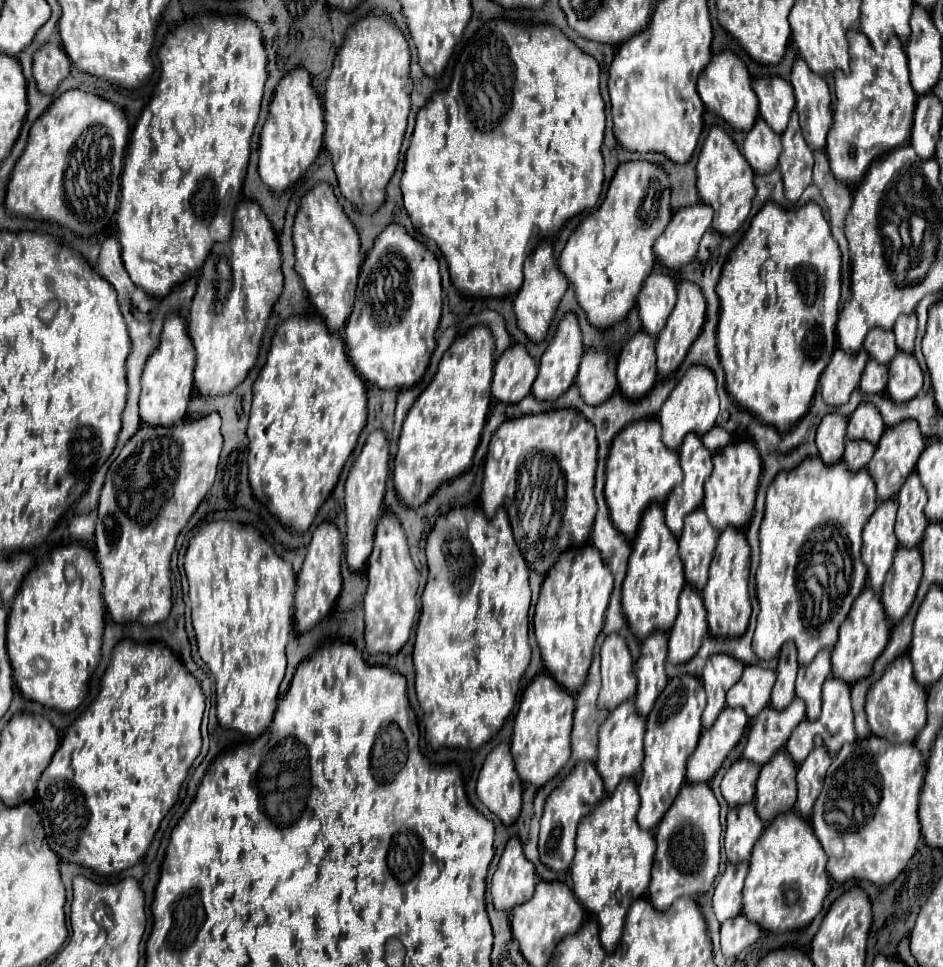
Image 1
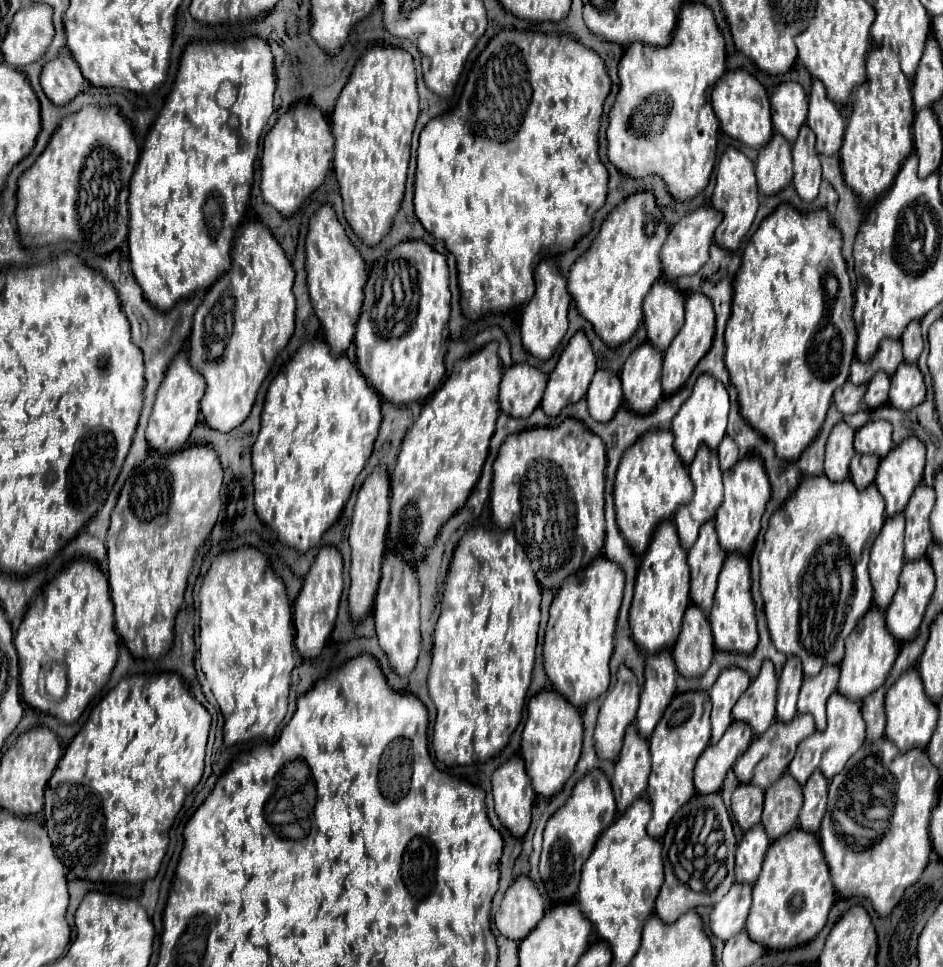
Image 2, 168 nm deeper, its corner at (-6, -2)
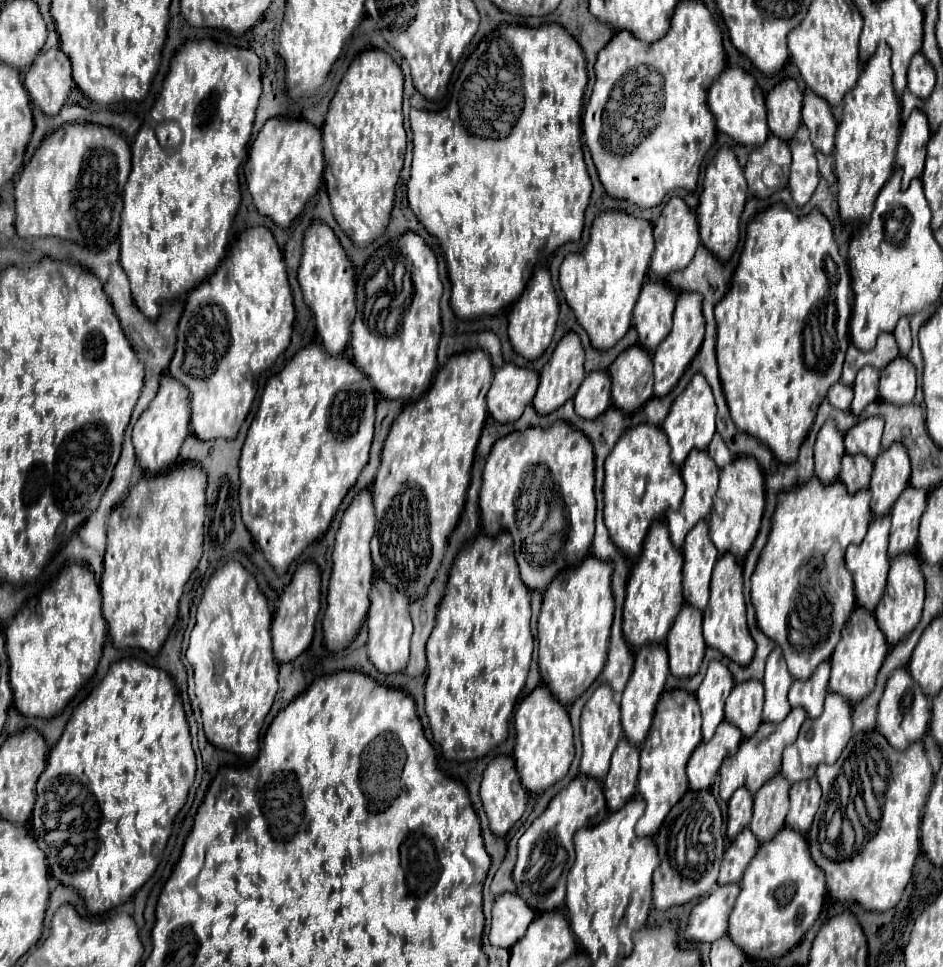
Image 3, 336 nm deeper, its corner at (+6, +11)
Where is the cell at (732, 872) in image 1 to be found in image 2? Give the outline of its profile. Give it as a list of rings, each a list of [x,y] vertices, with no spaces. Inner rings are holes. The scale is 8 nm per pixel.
[[[733,884],[721,902],[715,904],[709,920],[709,928],[715,938],[727,942],[731,936],[739,934],[745,928],[745,920],[751,906],[751,886]]]

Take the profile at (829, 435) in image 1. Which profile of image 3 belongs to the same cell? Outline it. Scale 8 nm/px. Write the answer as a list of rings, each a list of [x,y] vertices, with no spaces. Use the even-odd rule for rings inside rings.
[[[829,419],[829,423],[821,427],[815,441],[815,475],[821,479],[821,483],[829,485],[837,481],[843,455],[843,433],[837,429],[833,419]]]

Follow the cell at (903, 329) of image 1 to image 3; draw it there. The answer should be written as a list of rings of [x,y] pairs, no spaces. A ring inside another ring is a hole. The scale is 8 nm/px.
[[[901,317],[895,331],[893,331],[897,345],[899,345],[899,353],[903,357],[907,357],[909,349],[911,349],[911,331],[909,331],[909,317]]]

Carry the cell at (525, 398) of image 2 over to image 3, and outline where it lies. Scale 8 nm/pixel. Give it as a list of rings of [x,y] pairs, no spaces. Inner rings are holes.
[[[505,363],[495,371],[491,389],[487,393],[489,415],[499,423],[517,421],[523,409],[531,403],[539,385],[539,375],[531,369]]]

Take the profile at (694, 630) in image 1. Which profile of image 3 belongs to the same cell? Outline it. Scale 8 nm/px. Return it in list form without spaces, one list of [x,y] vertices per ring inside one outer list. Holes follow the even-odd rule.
[[[685,603],[669,631],[667,637],[667,651],[669,651],[669,667],[671,673],[677,677],[695,675],[703,655],[705,655],[705,641],[701,633],[701,619],[703,613]]]

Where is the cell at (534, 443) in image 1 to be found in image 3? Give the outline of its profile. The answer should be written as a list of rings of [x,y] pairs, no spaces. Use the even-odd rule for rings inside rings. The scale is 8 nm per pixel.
[[[557,421],[551,427],[543,429],[543,427],[527,427],[525,431],[513,431],[505,437],[501,437],[497,443],[493,443],[491,453],[485,459],[485,467],[483,467],[483,483],[481,483],[481,491],[479,491],[479,507],[481,507],[481,521],[483,521],[483,531],[489,533],[489,519],[499,519],[501,521],[501,529],[507,529],[513,535],[515,541],[515,557],[519,563],[519,571],[521,577],[525,581],[525,585],[529,589],[547,589],[547,585],[551,583],[551,579],[557,575],[557,571],[569,567],[569,565],[577,565],[581,563],[591,547],[593,541],[593,533],[595,533],[595,493],[593,493],[593,485],[595,485],[595,475],[593,475],[595,463],[593,463],[593,445],[589,443],[589,437],[575,429],[573,425],[565,423],[565,421]]]

